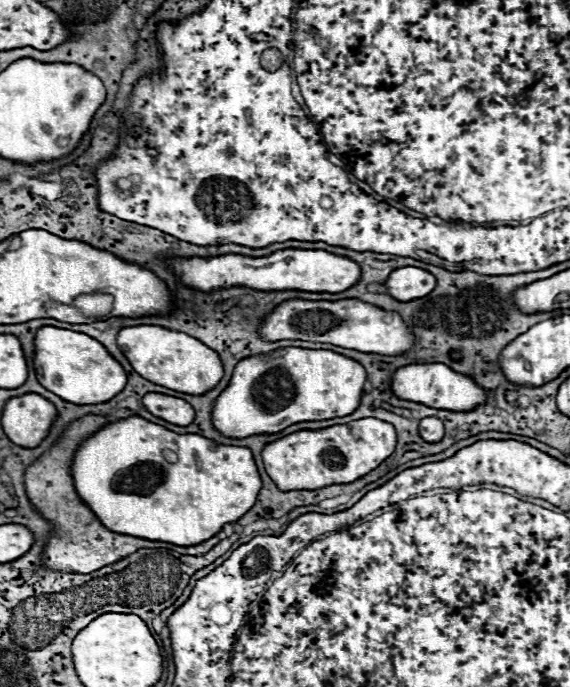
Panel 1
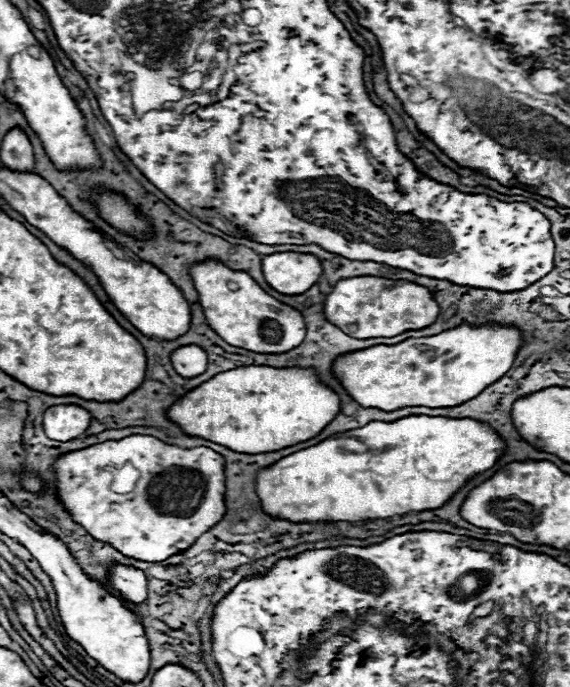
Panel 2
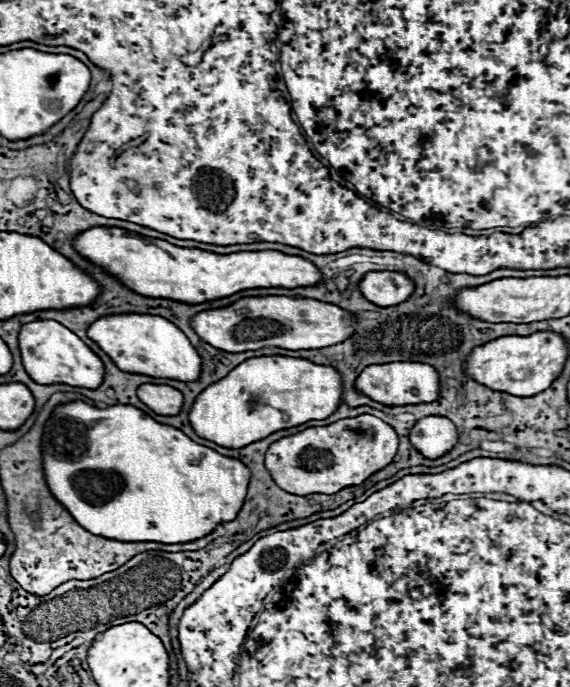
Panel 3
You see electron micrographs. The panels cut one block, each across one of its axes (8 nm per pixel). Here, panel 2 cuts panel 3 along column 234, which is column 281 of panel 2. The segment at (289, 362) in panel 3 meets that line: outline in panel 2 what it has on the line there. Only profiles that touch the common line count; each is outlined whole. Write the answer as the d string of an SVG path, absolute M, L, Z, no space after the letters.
M240 366L190 390L168 410L168 418L190 436L222 444L234 452L260 454L318 436L338 412L340 396L320 382L316 370Z

